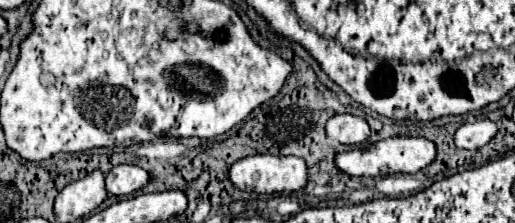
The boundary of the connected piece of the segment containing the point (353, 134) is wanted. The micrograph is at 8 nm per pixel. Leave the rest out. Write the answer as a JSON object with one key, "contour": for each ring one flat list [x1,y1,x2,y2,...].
{"contour":[[336,114,326,122,326,136,340,144,360,144,370,136,364,118,354,114]]}

